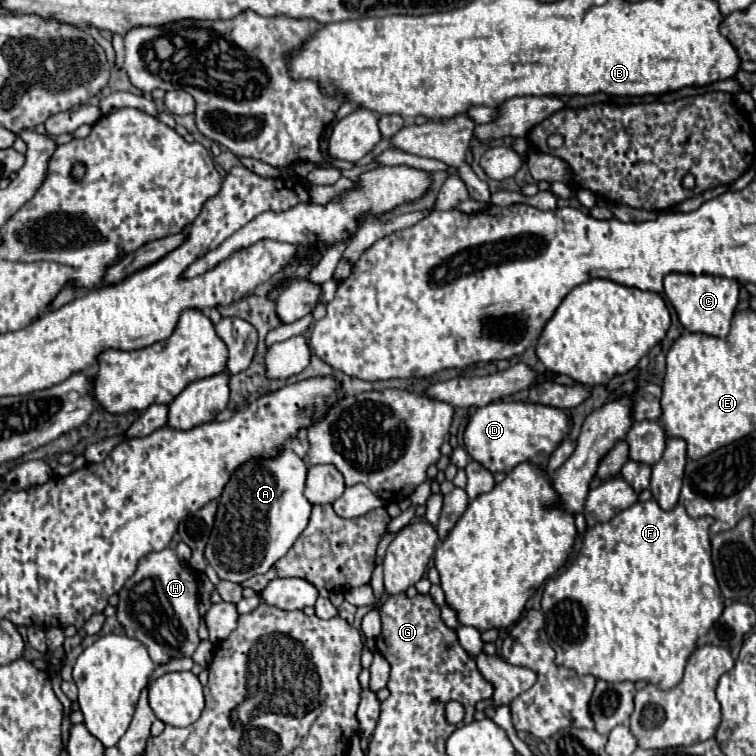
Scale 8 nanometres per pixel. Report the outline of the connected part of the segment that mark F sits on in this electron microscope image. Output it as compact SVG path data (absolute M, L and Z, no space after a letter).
M649 499L645 503L631 505L629 509L621 511L607 523L597 523L595 527L587 529L585 537L583 537L583 547L577 553L577 557L573 559L573 563L569 565L569 569L565 569L561 575L551 577L547 581L547 585L543 589L543 597L541 597L541 611L545 615L545 631L547 631L551 647L557 653L557 659L555 659L557 665L569 667L577 673L591 673L597 679L603 679L609 683L615 683L615 681L633 681L635 683L635 681L643 679L647 683L659 685L661 689L675 687L683 677L687 657L695 649L699 635L705 635L723 613L723 597L721 597L721 591L719 591L719 585L715 579L715 569L711 563L711 541L709 541L711 523L713 523L713 517L699 517L699 519L689 517L683 505L677 505L669 511L665 511L657 505L657 501Z

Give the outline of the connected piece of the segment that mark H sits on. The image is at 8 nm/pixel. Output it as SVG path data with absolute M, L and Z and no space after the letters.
M173 549L151 553L139 561L135 575L119 591L117 619L125 627L127 637L141 641L153 663L191 657L199 645L199 585L189 567L183 567Z

